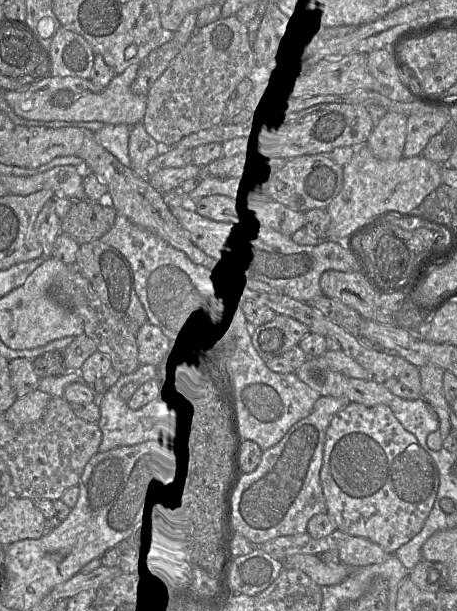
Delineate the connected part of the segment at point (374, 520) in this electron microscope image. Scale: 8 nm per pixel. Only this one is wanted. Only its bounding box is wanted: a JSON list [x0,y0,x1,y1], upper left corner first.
[320,403,439,554]

